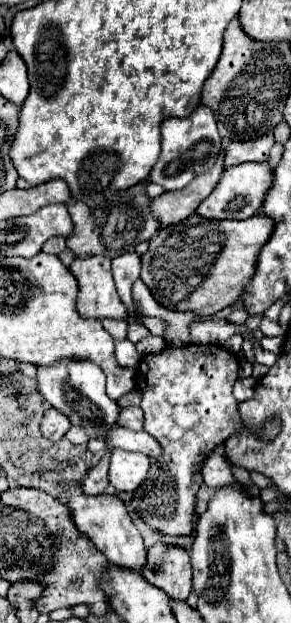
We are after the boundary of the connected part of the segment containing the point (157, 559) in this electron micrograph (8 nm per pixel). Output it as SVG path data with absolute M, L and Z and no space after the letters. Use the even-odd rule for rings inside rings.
M153 545L147 551L141 575L151 585L163 589L173 601L185 601L191 593L189 551L179 545Z

